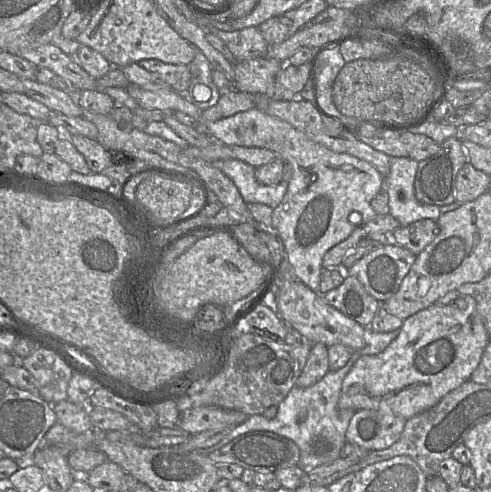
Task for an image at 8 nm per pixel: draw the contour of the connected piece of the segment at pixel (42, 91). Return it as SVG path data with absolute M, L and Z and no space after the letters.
M22 79L24 94L67 116L82 116L83 109L76 104L68 91L54 88L32 79Z

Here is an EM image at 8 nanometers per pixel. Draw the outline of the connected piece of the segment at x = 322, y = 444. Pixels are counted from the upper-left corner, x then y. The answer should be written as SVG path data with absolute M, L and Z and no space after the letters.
M365 327L364 348L356 352L351 352L351 357L344 367L336 371L329 370L324 377L314 385L307 388L301 388L295 385L287 396L277 405L277 414L273 419L267 419L262 414L248 416L244 422L236 426L217 444L208 448L200 448L192 452L208 455L243 434L253 431L269 431L286 437L297 444L300 450L298 466L304 470L331 463L340 458L341 450L346 444L345 434L349 422L356 412L352 409L340 409L338 406L343 379L360 356L377 355L381 353L398 336L398 332L399 330L375 332L369 327Z

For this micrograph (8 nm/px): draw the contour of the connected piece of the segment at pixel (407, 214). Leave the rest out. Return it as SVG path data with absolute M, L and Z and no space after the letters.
M390 157L390 172L384 177L382 187L389 194L389 214L396 218L401 226L407 226L418 220L438 220L441 213L453 211L463 203L457 201L437 206L420 202L415 196L414 180L418 161L410 157Z

